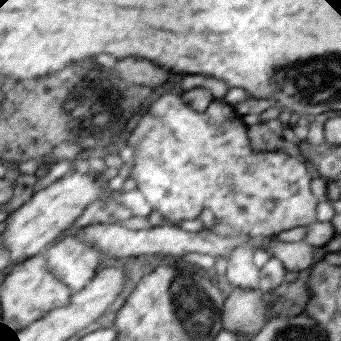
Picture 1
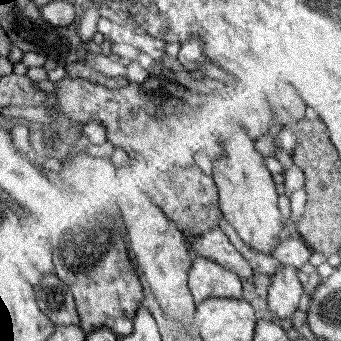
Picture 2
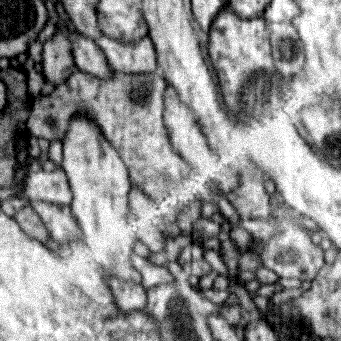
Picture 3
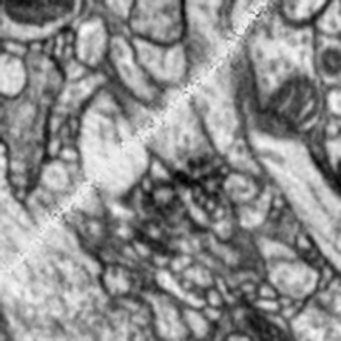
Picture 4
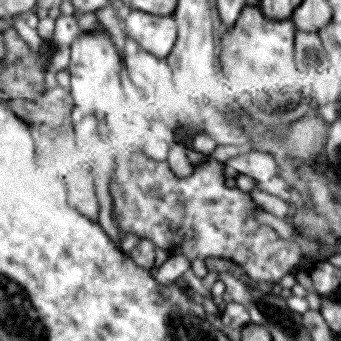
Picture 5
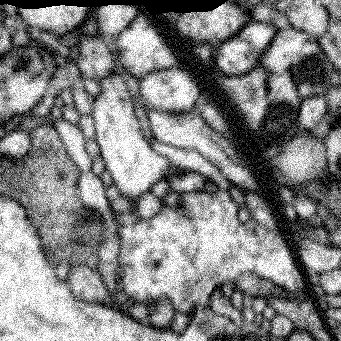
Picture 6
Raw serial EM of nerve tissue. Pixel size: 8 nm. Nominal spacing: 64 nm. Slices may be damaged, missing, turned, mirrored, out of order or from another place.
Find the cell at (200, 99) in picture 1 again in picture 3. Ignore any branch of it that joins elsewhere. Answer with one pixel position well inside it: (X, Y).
(129, 297)

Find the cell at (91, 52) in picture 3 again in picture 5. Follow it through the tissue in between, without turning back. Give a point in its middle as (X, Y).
(153, 75)

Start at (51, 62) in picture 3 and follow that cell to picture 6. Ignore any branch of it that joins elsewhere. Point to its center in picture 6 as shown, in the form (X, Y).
(95, 63)

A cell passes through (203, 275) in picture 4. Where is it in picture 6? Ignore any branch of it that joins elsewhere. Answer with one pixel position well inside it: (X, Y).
(309, 314)

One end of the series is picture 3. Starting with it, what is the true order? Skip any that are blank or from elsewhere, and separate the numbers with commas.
3, 4, 2, 5, 6, 1

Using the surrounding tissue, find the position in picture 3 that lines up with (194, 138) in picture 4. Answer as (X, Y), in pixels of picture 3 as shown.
(165, 149)

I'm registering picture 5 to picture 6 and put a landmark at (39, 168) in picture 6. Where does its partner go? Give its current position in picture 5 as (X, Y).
(5, 76)

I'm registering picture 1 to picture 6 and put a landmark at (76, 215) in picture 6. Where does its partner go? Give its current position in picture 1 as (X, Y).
(77, 117)

